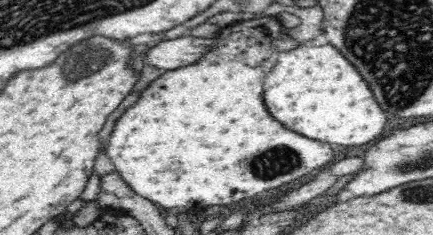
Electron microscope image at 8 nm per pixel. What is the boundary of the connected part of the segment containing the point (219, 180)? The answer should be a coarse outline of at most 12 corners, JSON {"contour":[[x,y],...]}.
{"contour":[[275,16],[157,76],[107,154],[165,208],[329,168],[263,102]]}

